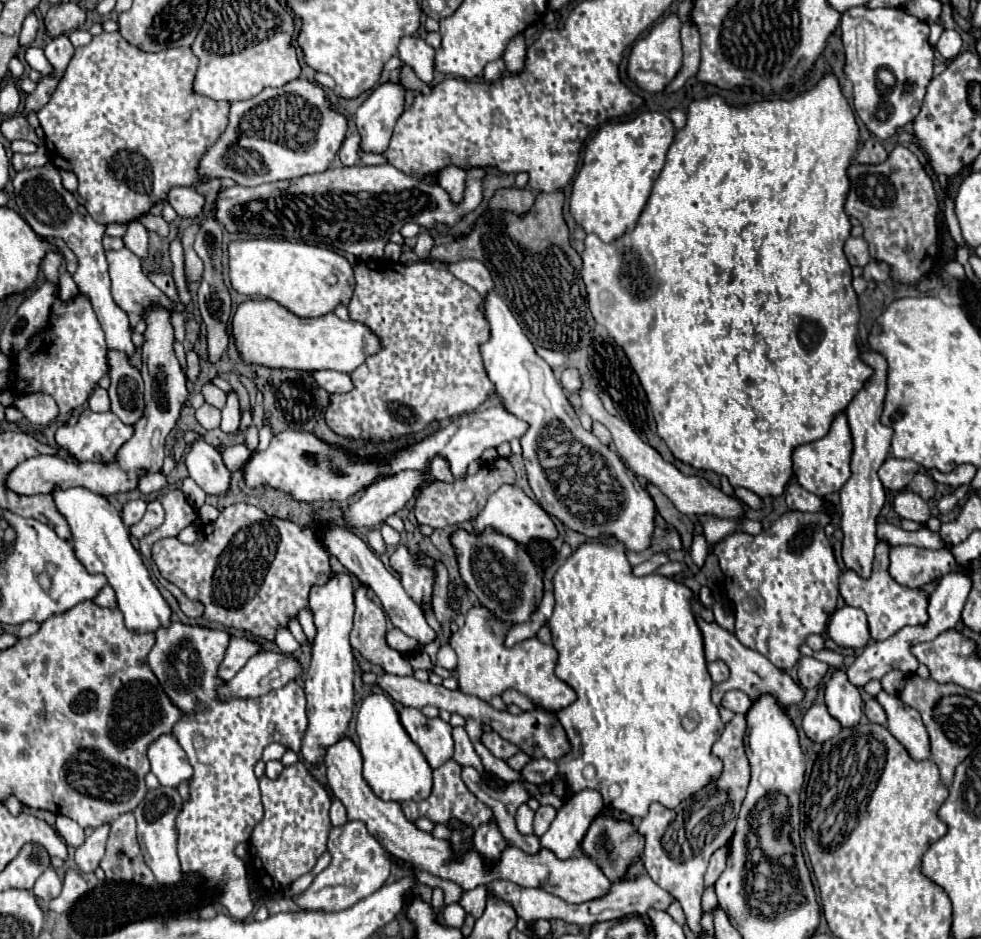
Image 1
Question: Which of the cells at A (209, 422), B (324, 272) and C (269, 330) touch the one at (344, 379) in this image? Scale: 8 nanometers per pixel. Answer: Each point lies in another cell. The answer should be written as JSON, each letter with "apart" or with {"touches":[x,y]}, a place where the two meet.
{"A":"apart","B":"apart","C":{"touches":[331,369]}}

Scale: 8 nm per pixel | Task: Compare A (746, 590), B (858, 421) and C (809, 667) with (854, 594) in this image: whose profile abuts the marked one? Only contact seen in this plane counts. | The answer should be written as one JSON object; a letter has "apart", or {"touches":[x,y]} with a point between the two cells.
{"A":{"touches":[838,582]},"B":{"touches":[871,567]},"C":"apart"}

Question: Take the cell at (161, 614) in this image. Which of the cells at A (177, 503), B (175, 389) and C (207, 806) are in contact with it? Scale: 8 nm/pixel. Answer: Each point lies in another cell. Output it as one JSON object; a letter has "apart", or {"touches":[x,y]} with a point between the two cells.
{"A":{"touches":[143,559]},"B":{"touches":[85,488]},"C":{"touches":[163,628]}}

